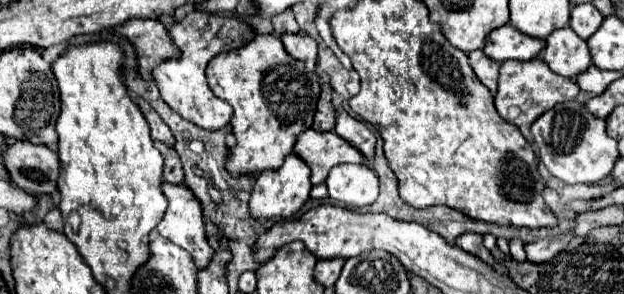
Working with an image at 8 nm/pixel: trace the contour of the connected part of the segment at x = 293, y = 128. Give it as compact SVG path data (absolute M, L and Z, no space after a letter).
M257 35L241 49L219 53L205 73L211 91L233 107L231 131L237 143L229 147L225 169L233 177L279 169L293 151L297 135L313 123L321 93L317 73L307 73L301 61L289 57L277 35Z

